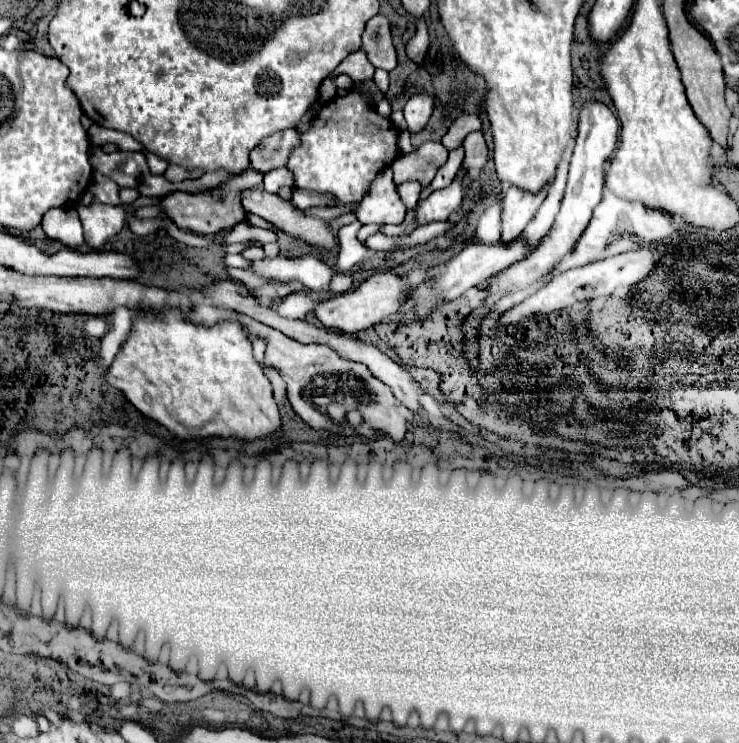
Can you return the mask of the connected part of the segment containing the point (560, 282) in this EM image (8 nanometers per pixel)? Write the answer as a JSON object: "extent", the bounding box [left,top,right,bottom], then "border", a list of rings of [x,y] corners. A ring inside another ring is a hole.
{"extent":[498,248,660,328],"border":[[[640,248],[640,250],[634,250],[634,252],[608,256],[604,260],[598,260],[598,262],[592,262],[592,264],[586,264],[586,266],[580,266],[580,268],[572,268],[568,272],[554,276],[554,280],[548,282],[544,288],[540,288],[536,294],[528,296],[522,304],[516,304],[512,310],[504,312],[498,318],[498,324],[504,326],[504,328],[510,328],[510,326],[522,324],[524,320],[536,318],[540,314],[564,310],[564,308],[570,308],[578,302],[586,302],[590,298],[610,296],[618,288],[630,288],[630,286],[638,284],[658,264],[658,260],[660,260],[660,256],[654,250],[650,250],[650,260],[648,260],[648,248]],[[636,278],[640,278],[640,280],[636,280]]]}

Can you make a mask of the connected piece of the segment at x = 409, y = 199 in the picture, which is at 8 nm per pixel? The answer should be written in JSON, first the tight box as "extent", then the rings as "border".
{"extent":[396,182,422,208],"border":[[[404,182],[404,184],[400,184],[396,190],[398,190],[402,202],[406,202],[408,208],[414,208],[414,206],[418,204],[418,198],[420,198],[420,192],[422,192],[422,186],[420,186],[418,182]]]}

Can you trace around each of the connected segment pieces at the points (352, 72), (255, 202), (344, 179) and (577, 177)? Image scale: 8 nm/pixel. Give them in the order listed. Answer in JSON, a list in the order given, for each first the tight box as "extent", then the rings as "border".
[{"extent":[332,52,374,82],"border":[[[352,52],[348,58],[342,60],[342,64],[332,72],[332,76],[336,74],[348,74],[354,82],[356,80],[366,80],[366,78],[372,78],[374,74],[374,66],[370,64],[366,52]]]},{"extent":[242,188,336,250],"border":[[[252,188],[252,190],[242,192],[242,206],[244,206],[244,210],[248,210],[256,216],[262,216],[266,222],[278,226],[282,232],[290,234],[292,238],[298,238],[298,240],[302,240],[310,246],[324,248],[324,250],[334,250],[336,248],[336,236],[332,234],[330,222],[326,222],[322,218],[316,218],[316,216],[308,216],[292,200],[282,200],[278,194],[270,194],[262,188]]]},{"extent":[288,92,398,202],"border":[[[350,92],[326,102],[316,114],[312,128],[300,134],[300,146],[292,150],[288,168],[294,172],[296,186],[316,192],[332,192],[338,200],[360,202],[372,178],[392,164],[398,154],[398,130],[390,118],[376,114],[374,106],[362,96]]]},{"extent":[498,100,618,304],"border":[[[586,100],[580,108],[580,124],[578,124],[578,136],[576,136],[576,146],[570,162],[570,172],[568,172],[568,184],[562,200],[562,208],[548,230],[548,234],[540,240],[540,244],[526,256],[526,260],[520,260],[518,264],[512,264],[508,270],[502,272],[502,278],[498,280],[504,292],[500,296],[508,300],[506,304],[514,304],[520,300],[526,292],[526,288],[546,280],[554,266],[574,248],[574,236],[582,234],[582,230],[588,226],[594,208],[602,200],[602,188],[606,184],[606,162],[616,150],[616,140],[618,140],[618,122],[612,114],[612,110],[600,102],[600,100]]]}]

